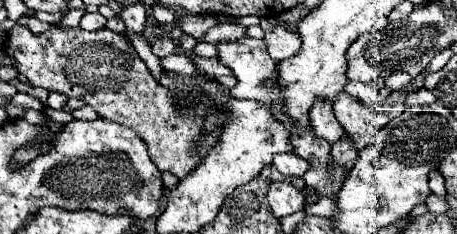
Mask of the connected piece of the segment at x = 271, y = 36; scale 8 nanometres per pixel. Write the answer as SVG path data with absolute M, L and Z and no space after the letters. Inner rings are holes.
M261 18L259 26L265 32L263 40L265 40L267 54L269 54L271 60L279 62L279 60L295 56L295 52L299 52L299 44L301 44L301 36L299 34L285 32L273 18Z

